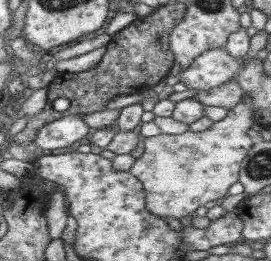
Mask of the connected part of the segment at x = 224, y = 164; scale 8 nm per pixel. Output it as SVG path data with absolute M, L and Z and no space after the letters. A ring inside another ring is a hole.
M243 94L232 110L221 120L214 122L209 130L203 132L191 132L189 130L177 134L159 133L155 136L145 137L143 141L143 153L129 167L129 174L137 177L144 183L145 206L149 214L158 217L172 216L179 220L181 216L194 216L197 208L205 203L219 202L227 194L226 190L234 182L238 181L240 162L247 156L249 148L253 144L253 138L245 135L245 131L255 123L252 119L250 96Z

